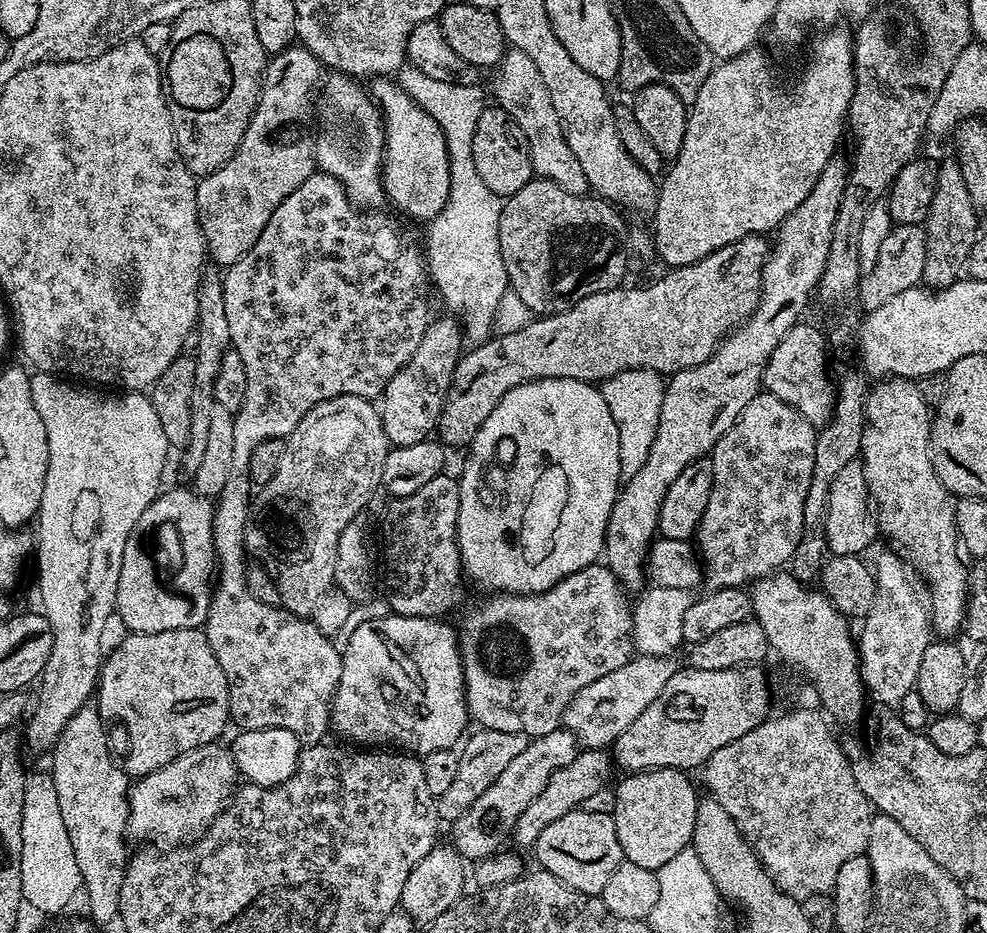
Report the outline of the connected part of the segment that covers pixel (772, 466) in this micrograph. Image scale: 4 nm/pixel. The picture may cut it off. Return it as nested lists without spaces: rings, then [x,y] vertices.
[[[761,391],[742,410],[736,424],[712,447],[712,489],[710,502],[706,502],[706,514],[696,528],[694,537],[702,561],[702,576],[708,580],[708,588],[738,588],[751,585],[763,576],[783,569],[798,550],[798,542],[804,529],[804,507],[806,494],[814,474],[816,433],[798,410],[794,410],[782,398]]]

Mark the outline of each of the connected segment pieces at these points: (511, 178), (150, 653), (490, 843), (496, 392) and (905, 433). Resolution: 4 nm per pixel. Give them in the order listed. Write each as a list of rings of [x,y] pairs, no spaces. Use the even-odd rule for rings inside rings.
[[[499,106],[485,107],[478,118],[478,130],[474,130],[474,166],[482,174],[482,182],[490,186],[494,194],[501,198],[513,196],[526,182],[534,178],[532,157],[528,155],[528,139],[514,118],[507,110]]]
[[[200,628],[162,630],[158,634],[133,632],[116,649],[109,651],[100,665],[100,678],[94,693],[100,715],[117,720],[128,731],[128,757],[122,767],[129,777],[139,778],[174,762],[198,746],[217,743],[224,727],[229,727],[228,683],[210,642]]]
[[[563,726],[555,728],[550,734],[529,739],[526,750],[522,750],[522,754],[514,757],[506,765],[506,770],[502,770],[502,774],[494,778],[486,794],[482,794],[482,798],[478,798],[478,802],[474,802],[474,806],[470,806],[466,814],[462,814],[462,818],[451,821],[451,847],[468,862],[479,862],[487,856],[495,856],[505,845],[504,839],[508,840],[513,835],[522,812],[546,788],[556,770],[573,762],[581,748],[575,734]]]
[[[764,234],[747,236],[722,246],[722,250],[714,250],[698,262],[665,271],[665,276],[654,281],[649,288],[621,286],[602,294],[590,294],[590,298],[574,302],[572,308],[532,318],[526,326],[514,333],[499,333],[484,344],[469,347],[461,355],[450,382],[450,390],[444,399],[444,409],[438,425],[439,439],[449,449],[467,449],[478,434],[482,422],[490,418],[490,410],[502,402],[511,388],[530,380],[556,377],[603,382],[619,372],[632,369],[671,374],[706,362],[715,354],[719,344],[744,321],[749,320],[760,305],[762,270],[769,258],[769,237]]]
[[[884,378],[877,384],[880,385],[877,388],[875,385],[868,393],[859,459],[864,462],[878,532],[915,571],[916,568],[920,571],[919,579],[926,585],[935,635],[952,638],[964,626],[970,572],[960,561],[962,548],[956,531],[956,500],[946,486],[942,486],[934,470],[933,413],[923,401],[917,381]]]

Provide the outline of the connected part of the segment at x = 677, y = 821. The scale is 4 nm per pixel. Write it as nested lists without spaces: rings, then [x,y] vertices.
[[[651,768],[645,772],[625,775],[624,781],[616,788],[616,801],[610,807],[610,815],[618,830],[618,842],[624,851],[624,859],[634,862],[634,866],[646,866],[659,870],[678,854],[678,850],[689,847],[694,834],[694,818],[698,795],[687,771],[679,768]]]

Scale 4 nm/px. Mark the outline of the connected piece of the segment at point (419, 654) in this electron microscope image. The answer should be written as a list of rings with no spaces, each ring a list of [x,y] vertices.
[[[389,614],[377,620],[359,621],[355,625],[356,629],[353,627],[347,633],[347,636],[349,635],[348,645],[343,645],[342,648],[342,655],[344,657],[344,661],[342,662],[342,678],[338,682],[336,693],[332,699],[331,722],[331,727],[335,731],[337,728],[348,739],[345,741],[351,742],[356,746],[387,746],[389,749],[403,750],[405,753],[415,754],[420,758],[426,754],[430,754],[434,750],[456,748],[461,743],[462,737],[465,735],[464,727],[470,724],[468,702],[464,697],[464,667],[462,666],[462,658],[460,657],[460,642],[457,629],[453,625],[451,628],[450,625],[444,623],[448,622],[440,618]]]

